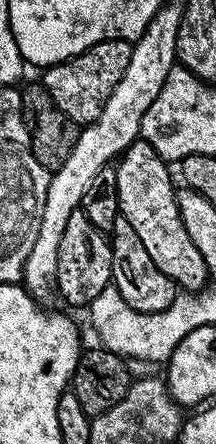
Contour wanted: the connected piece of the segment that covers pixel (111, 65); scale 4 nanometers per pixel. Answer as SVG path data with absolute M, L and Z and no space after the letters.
M111 39L103 43L95 43L87 51L83 51L78 57L71 58L58 65L50 65L44 70L43 84L47 95L79 127L91 124L99 119L99 111L107 103L111 91L115 91L115 83L123 79L123 71L127 71L127 63L131 63L132 44L119 39Z

